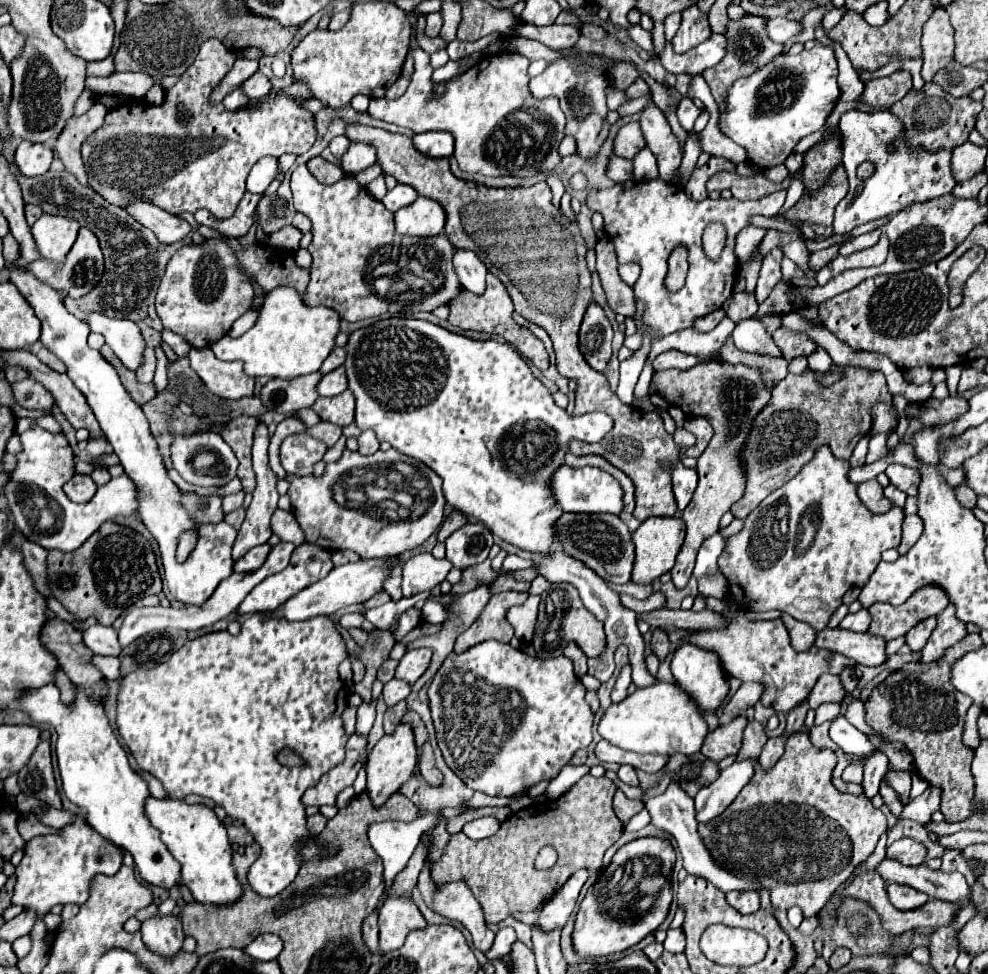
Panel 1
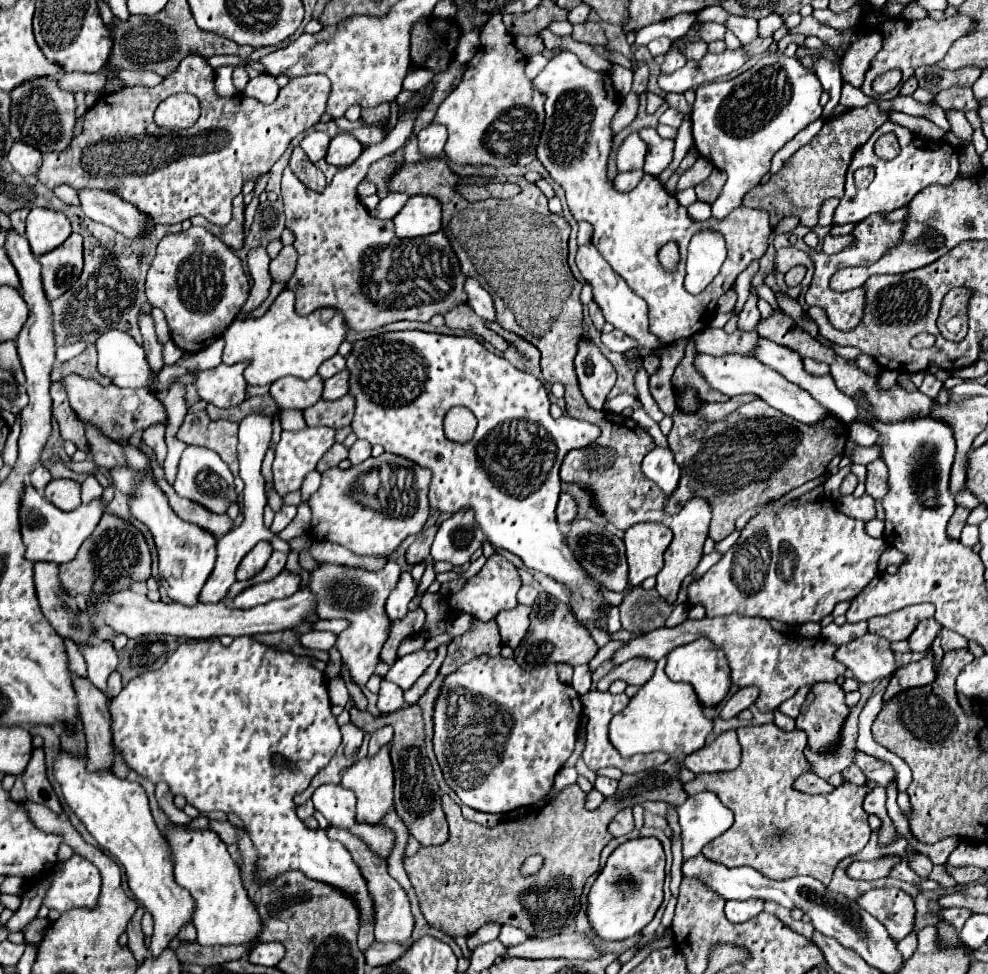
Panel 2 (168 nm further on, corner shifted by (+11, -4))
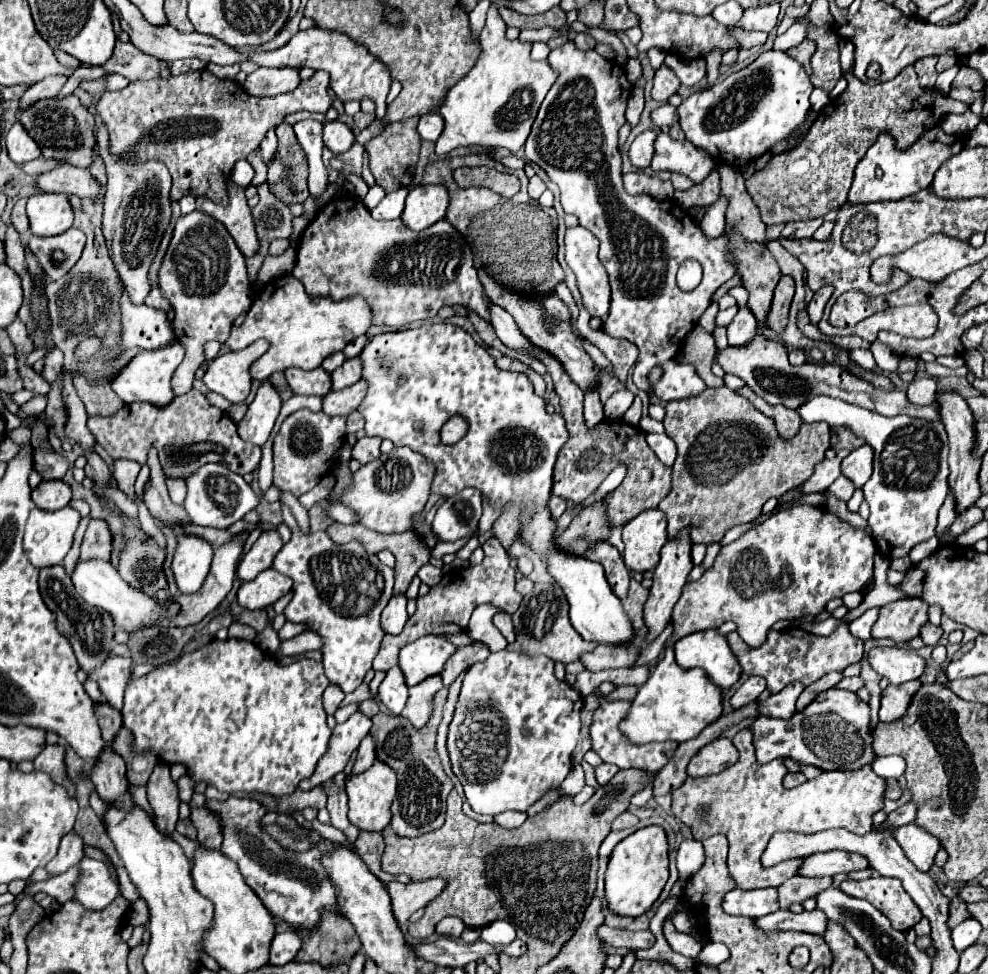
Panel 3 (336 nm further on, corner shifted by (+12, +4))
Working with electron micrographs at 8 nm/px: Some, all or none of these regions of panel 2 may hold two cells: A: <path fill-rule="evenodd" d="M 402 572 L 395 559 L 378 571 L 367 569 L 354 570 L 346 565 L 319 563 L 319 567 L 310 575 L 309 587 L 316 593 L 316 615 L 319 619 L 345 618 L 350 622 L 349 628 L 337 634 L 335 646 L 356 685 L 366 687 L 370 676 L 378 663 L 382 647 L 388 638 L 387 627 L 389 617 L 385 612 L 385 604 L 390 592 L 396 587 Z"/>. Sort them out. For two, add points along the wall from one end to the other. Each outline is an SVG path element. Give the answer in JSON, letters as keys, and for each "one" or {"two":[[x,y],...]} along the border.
{"A":"one"}

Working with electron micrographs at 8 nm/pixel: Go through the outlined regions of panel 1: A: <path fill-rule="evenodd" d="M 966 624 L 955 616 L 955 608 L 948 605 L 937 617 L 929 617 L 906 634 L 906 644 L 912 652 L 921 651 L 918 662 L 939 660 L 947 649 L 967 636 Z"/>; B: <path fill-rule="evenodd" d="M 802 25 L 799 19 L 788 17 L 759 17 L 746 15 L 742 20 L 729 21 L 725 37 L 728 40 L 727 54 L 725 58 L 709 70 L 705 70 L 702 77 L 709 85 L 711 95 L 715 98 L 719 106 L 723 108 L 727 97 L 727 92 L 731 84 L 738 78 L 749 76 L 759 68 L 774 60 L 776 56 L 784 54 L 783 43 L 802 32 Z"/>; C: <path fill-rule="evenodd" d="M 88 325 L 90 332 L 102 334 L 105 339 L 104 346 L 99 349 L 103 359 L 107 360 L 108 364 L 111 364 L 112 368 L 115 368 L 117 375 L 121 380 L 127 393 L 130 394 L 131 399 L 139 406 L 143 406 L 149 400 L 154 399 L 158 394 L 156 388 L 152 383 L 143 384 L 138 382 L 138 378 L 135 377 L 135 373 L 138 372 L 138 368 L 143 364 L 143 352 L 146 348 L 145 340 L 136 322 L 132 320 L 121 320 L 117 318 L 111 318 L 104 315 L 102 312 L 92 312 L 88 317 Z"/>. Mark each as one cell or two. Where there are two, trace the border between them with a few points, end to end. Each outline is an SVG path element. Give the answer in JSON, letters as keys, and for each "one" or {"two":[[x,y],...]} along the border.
{"A":{"two":[[936,617],[935,626],[920,650]]},"B":{"two":[[767,18],[765,23],[766,34],[771,39],[782,43]]},"C":{"two":[[104,345],[127,368],[135,372]]}}

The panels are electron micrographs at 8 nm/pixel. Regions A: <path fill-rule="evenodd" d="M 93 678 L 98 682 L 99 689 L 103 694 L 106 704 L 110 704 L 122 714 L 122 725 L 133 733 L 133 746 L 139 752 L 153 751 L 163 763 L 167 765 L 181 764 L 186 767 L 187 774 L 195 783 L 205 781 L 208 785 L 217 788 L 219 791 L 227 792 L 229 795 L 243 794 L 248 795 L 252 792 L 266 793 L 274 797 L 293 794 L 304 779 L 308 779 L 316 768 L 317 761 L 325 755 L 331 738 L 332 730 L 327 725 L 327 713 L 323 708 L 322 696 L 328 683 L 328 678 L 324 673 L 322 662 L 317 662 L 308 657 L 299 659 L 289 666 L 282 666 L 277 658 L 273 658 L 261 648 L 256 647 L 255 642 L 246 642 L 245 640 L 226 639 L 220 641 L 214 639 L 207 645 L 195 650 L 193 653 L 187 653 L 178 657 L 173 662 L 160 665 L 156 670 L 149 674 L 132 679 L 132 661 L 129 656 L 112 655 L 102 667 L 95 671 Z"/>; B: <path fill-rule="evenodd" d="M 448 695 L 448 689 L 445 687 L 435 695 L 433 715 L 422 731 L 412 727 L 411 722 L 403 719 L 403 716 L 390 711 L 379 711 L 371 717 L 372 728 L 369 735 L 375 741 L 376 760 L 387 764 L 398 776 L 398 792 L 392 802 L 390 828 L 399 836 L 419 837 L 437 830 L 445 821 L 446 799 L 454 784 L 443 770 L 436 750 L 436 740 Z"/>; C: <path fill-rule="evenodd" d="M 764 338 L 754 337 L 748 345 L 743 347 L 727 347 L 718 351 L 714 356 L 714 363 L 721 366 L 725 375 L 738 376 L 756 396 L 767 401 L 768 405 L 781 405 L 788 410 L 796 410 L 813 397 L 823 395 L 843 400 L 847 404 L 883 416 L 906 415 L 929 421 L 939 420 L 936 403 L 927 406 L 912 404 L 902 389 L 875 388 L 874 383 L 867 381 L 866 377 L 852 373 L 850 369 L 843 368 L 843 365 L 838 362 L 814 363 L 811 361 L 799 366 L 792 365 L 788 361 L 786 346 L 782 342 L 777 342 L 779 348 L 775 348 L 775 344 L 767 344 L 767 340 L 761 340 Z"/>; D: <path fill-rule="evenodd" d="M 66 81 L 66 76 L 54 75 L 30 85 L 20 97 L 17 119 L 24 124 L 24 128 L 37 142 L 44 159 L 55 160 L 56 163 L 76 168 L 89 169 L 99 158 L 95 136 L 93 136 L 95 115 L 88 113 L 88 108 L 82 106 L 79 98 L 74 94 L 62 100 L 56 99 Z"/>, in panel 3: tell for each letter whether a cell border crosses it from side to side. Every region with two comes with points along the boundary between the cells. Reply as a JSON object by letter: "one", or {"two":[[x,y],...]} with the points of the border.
{"A":{"two":[[131,678],[123,692],[122,708],[119,710]]},"B":"one","C":"one","D":{"two":[[55,98],[42,99],[32,103],[25,110],[17,114]]}}

